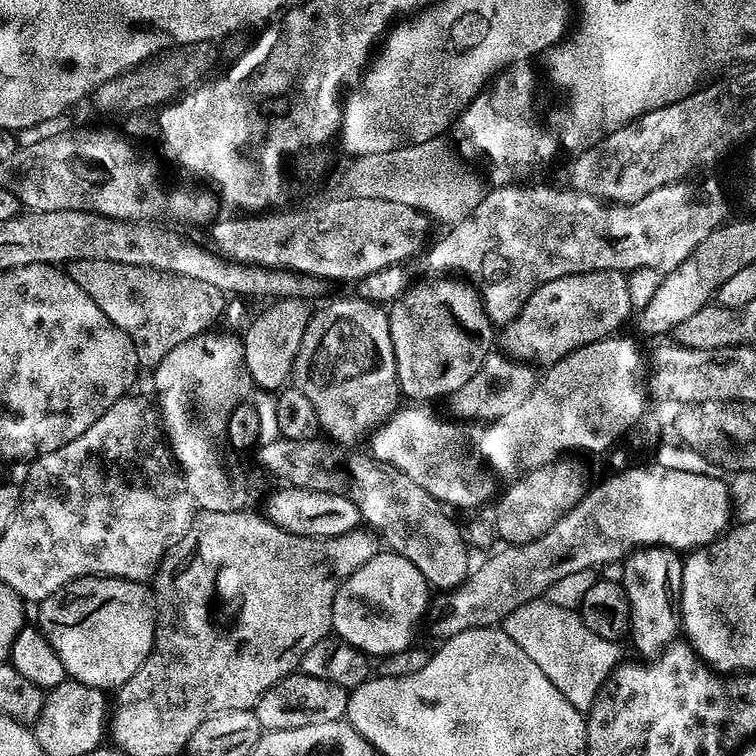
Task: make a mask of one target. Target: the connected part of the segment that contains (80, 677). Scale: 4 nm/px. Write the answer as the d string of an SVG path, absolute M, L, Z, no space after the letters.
M109 579L107 584L108 588L102 589L101 592L88 592L85 596L47 596L45 600L39 601L37 608L40 609L36 612L34 624L61 659L67 675L75 683L84 684L87 688L118 690L139 670L142 662L148 657L154 639L154 624L149 613L147 616L138 605L116 597L126 588L125 581Z

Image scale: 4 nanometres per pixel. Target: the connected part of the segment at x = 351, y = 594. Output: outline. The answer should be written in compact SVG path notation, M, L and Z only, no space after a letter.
M376 554L369 558L363 566L358 570L354 570L354 574L350 574L350 578L346 578L342 583L340 583L340 589L332 596L332 602L330 605L330 628L337 632L341 636L343 643L351 649L355 649L357 652L364 653L365 657L373 658L383 658L386 656L393 656L395 652L403 652L409 647L408 639L412 636L412 608L408 605L410 602L410 595L399 587L397 581L397 575L395 574L395 566L391 559L385 558L383 555Z

